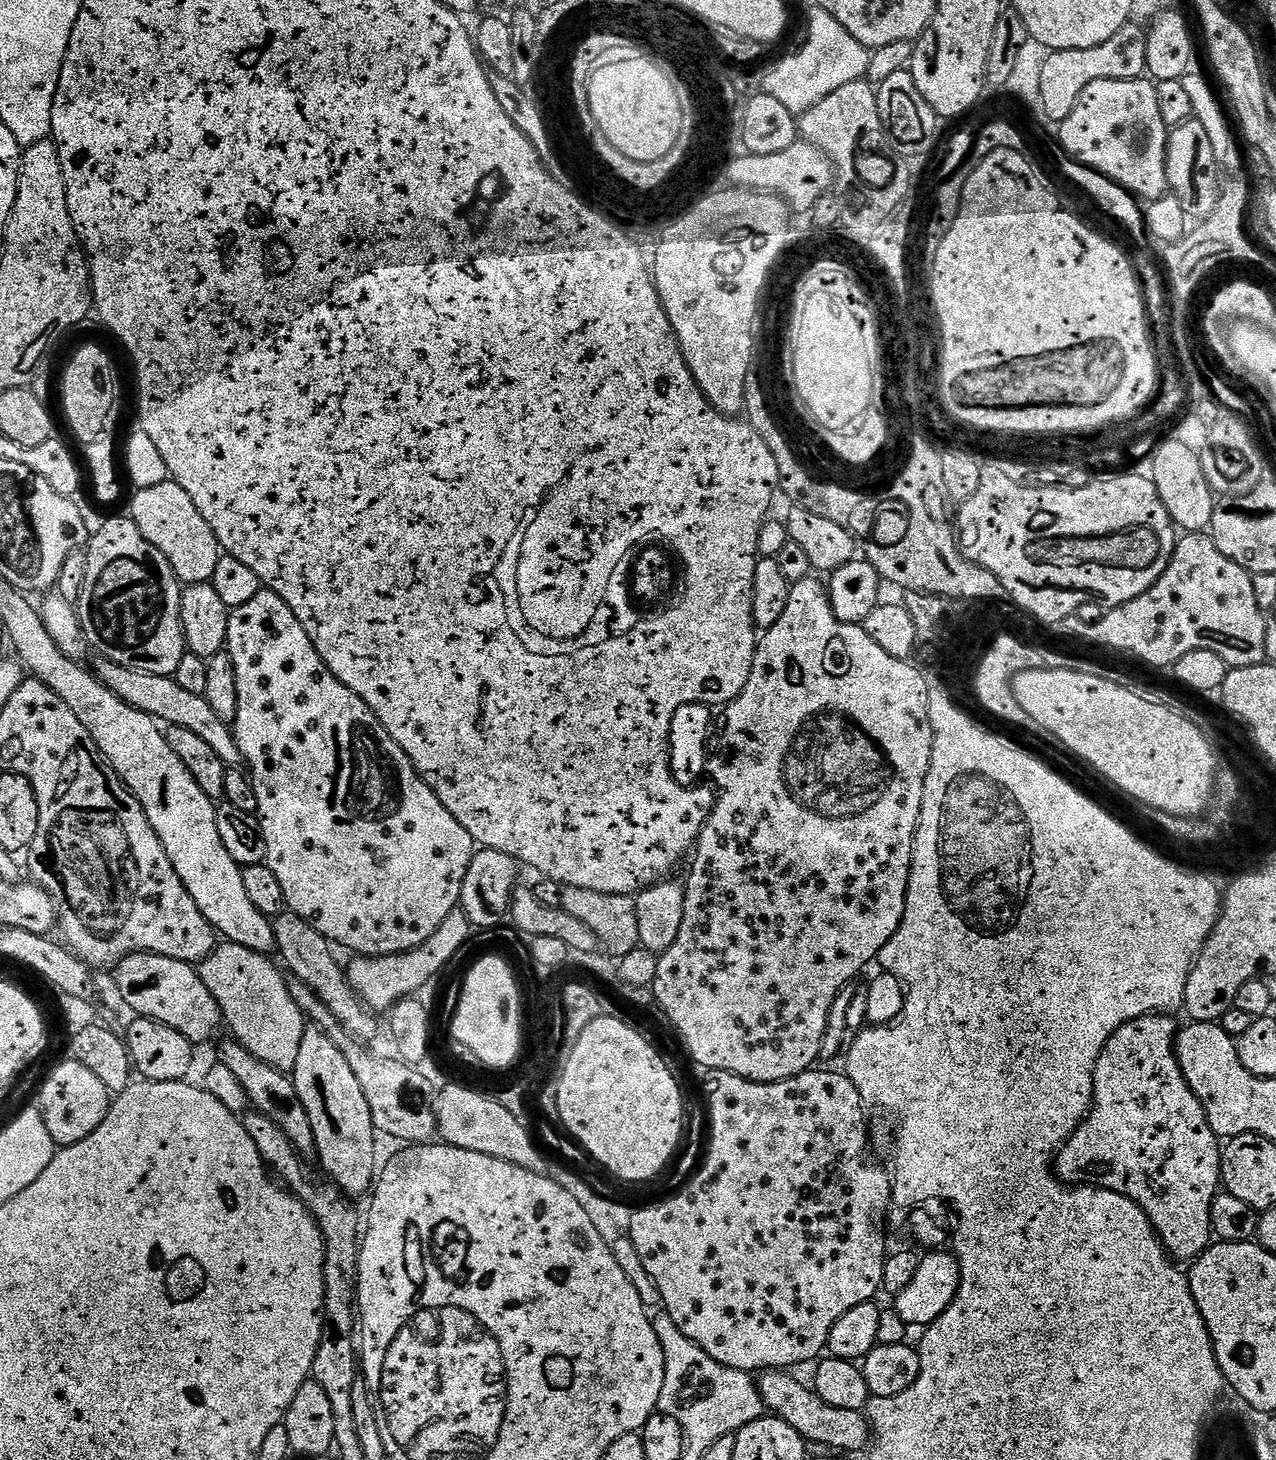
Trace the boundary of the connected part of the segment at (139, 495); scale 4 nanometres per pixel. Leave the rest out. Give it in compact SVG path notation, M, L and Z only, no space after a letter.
M174 482L139 489L132 500L130 518L142 530L146 542L150 542L162 554L166 554L166 562L174 570L181 585L206 584L211 581L214 566L218 566L222 549L214 530L210 530L210 522L202 518L198 506Z

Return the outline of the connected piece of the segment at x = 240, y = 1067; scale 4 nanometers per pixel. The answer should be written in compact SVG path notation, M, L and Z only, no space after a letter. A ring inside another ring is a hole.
M227 1038L216 1048L216 1056L220 1059L220 1064L240 1083L242 1091L248 1095L248 1100L252 1103L251 1107L257 1112L261 1112L266 1118L270 1118L270 1122L274 1122L286 1134L286 1138L290 1138L290 1142L294 1146L294 1150L302 1158L312 1158L317 1155L313 1127L310 1124L310 1117L306 1112L306 1107L302 1104L302 1099L298 1096L298 1090L295 1089L295 1082L289 1073L282 1071L280 1068L270 1066L266 1062L262 1062L258 1058L254 1058L254 1054L250 1054L250 1050L246 1050L239 1044L235 1038Z

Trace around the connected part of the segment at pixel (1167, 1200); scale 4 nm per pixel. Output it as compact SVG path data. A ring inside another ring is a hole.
M1157 1014L1131 1020L1106 1042L1092 1075L1092 1109L1087 1120L1076 1127L1076 1133L1057 1152L1054 1171L1069 1186L1099 1186L1130 1198L1150 1218L1173 1261L1191 1262L1214 1240L1212 1203L1222 1188L1222 1144L1176 1061L1178 1024L1172 1019L1171 1015Z

